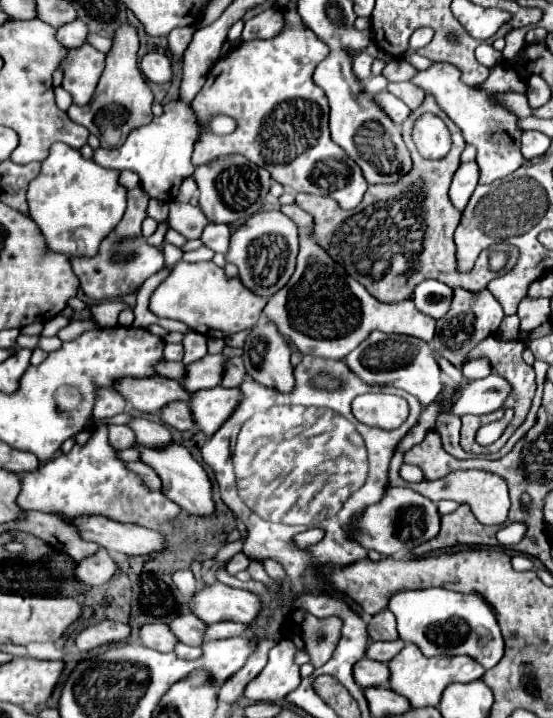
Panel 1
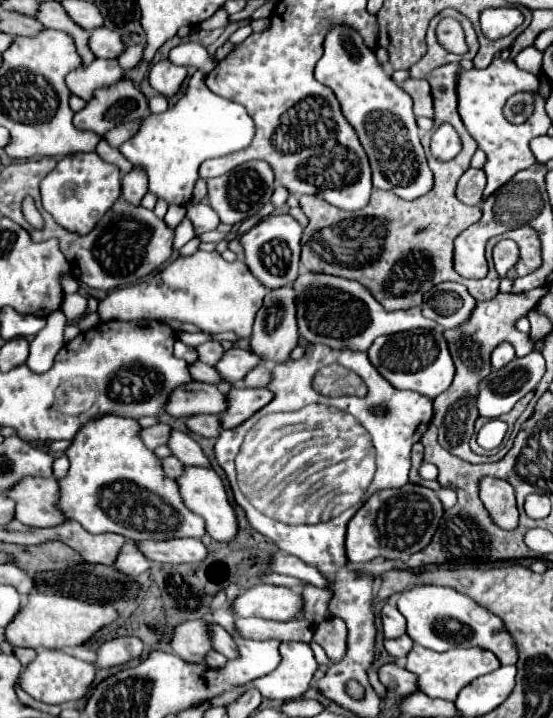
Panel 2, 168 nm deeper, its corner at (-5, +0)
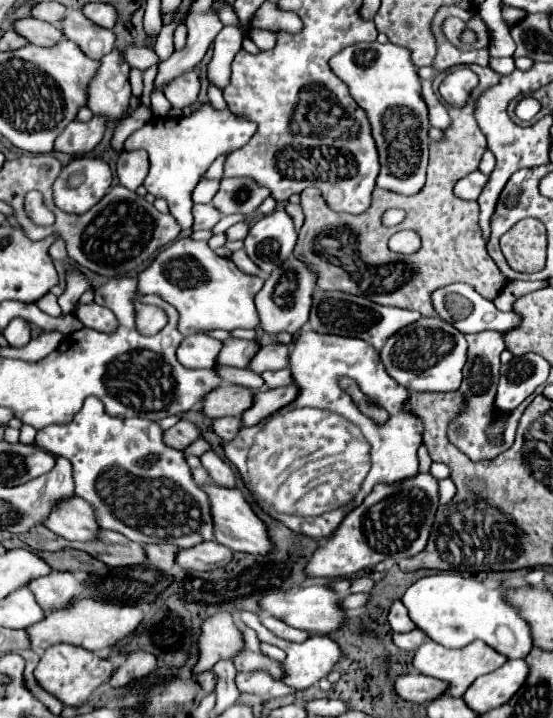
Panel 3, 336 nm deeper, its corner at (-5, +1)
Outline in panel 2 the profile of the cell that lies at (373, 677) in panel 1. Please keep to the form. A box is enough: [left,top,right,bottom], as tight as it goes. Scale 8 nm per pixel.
[378,664,416,698]

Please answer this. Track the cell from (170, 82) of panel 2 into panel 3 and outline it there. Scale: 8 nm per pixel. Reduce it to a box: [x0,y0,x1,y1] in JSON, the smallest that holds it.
[162,71,200,109]

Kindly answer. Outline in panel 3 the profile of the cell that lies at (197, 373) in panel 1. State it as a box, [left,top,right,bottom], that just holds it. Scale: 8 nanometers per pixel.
[250,343,288,373]

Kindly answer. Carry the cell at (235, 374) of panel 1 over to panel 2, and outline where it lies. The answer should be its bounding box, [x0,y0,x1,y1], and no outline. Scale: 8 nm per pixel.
[244,362,272,388]

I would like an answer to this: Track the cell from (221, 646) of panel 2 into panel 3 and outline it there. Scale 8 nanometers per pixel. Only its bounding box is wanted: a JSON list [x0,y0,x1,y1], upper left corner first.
[234,649,280,679]

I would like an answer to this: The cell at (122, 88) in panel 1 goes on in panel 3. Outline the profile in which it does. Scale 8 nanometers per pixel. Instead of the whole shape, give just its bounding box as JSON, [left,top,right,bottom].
[54,115,106,155]

